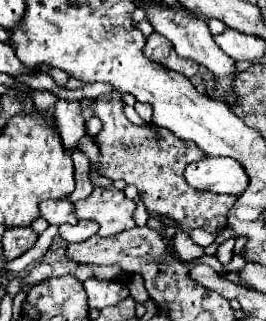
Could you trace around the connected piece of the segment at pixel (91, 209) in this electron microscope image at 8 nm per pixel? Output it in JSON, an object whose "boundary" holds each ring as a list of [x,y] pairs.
{"boundary":[[[115,186],[93,188],[91,196],[75,202],[75,214],[79,220],[97,222],[99,236],[113,236],[135,226],[135,202],[129,200]]]}

